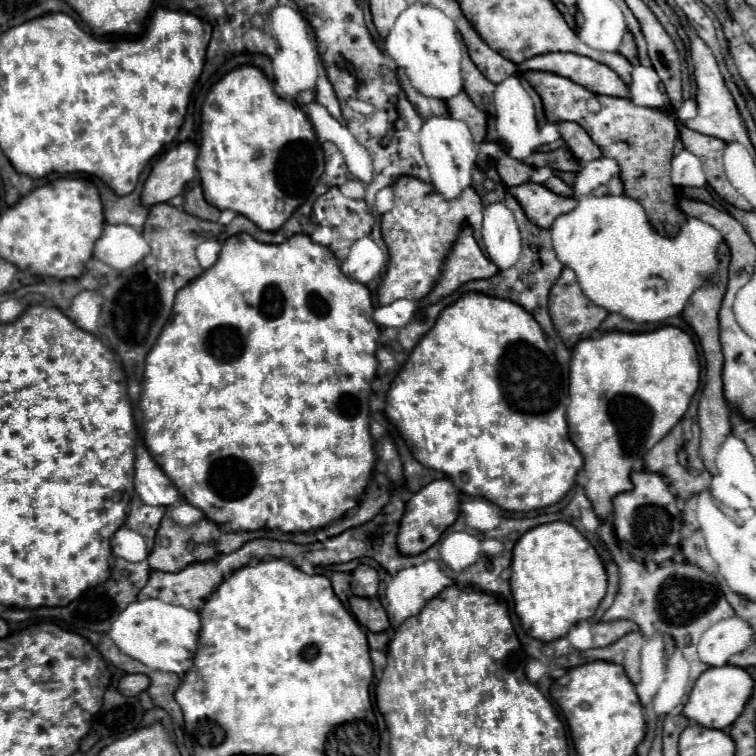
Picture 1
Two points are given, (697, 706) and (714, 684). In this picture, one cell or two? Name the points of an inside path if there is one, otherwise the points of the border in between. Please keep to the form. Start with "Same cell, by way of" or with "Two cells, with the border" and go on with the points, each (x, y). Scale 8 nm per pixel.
Same cell, by way of (707, 695)

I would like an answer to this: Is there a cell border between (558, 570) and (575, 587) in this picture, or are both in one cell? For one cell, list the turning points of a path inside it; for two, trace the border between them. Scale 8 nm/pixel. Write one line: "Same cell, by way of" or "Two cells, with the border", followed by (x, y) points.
Same cell, by way of (568, 579)

